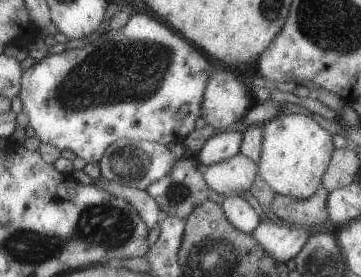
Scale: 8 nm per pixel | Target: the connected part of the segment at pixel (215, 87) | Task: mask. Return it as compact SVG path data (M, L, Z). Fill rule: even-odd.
M226 69L214 71L204 92L201 117L218 131L240 123L255 105L252 93Z

